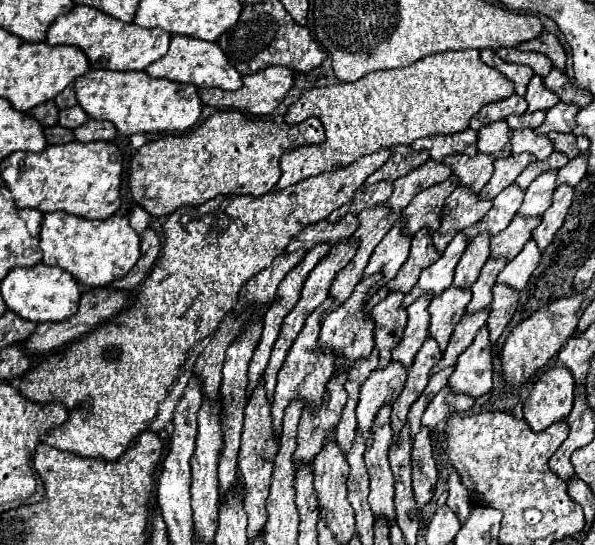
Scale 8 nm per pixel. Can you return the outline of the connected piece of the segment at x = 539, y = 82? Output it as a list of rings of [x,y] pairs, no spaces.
[[[535,74],[527,86],[525,100],[529,102],[527,112],[535,112],[535,110],[549,110],[551,106],[555,106],[559,102],[559,96],[553,94],[551,90],[547,90],[543,84],[543,78]]]

